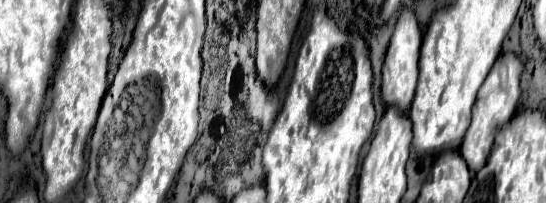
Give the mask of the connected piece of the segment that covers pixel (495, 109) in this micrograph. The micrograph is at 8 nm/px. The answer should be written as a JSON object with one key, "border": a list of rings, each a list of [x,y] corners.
{"border":[[[503,53],[495,61],[495,65],[493,65],[491,73],[487,75],[483,87],[479,89],[479,95],[477,95],[477,101],[475,101],[475,107],[473,107],[473,121],[467,129],[467,135],[465,135],[463,145],[461,145],[461,155],[463,155],[465,163],[469,165],[469,169],[473,173],[477,173],[479,169],[485,167],[491,145],[493,145],[493,139],[495,139],[495,133],[505,123],[509,123],[511,117],[515,115],[517,101],[521,97],[519,79],[521,79],[521,61],[519,61],[519,57],[515,53]]]}

